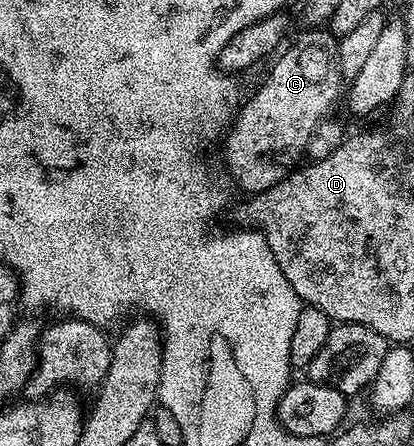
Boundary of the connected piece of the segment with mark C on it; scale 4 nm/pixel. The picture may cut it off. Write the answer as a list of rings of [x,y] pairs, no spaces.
[[[310,29],[303,39],[298,39],[270,67],[270,76],[254,91],[250,100],[237,108],[236,114],[224,136],[226,143],[226,167],[230,170],[229,178],[239,183],[246,193],[266,191],[276,185],[296,165],[303,162],[306,147],[314,131],[322,120],[331,114],[334,102],[344,95],[344,80],[338,69],[338,44],[335,36],[326,29]]]

